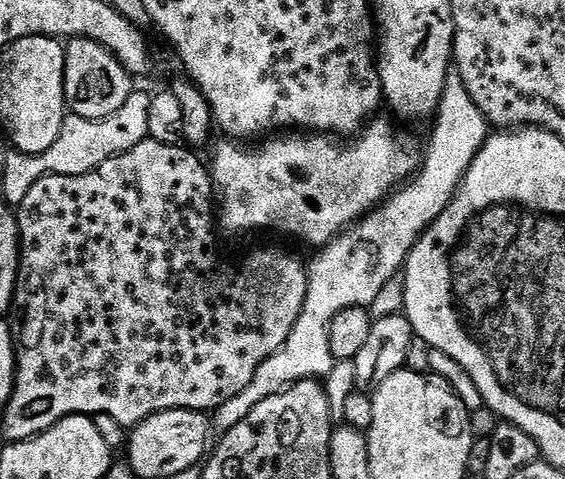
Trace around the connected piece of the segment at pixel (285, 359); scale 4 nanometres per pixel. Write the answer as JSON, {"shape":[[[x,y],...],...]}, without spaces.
{"shape":[[[454,71],[447,74],[439,112],[435,114],[433,124],[427,153],[425,149],[414,180],[392,192],[382,205],[372,209],[366,217],[359,218],[339,236],[332,237],[330,243],[322,246],[316,252],[319,254],[309,261],[305,307],[297,323],[293,323],[289,339],[285,339],[283,346],[257,367],[257,375],[253,375],[252,381],[239,394],[214,410],[213,425],[220,434],[237,427],[237,423],[241,423],[241,419],[261,403],[261,399],[269,399],[269,395],[277,395],[298,381],[326,379],[336,362],[333,351],[329,351],[329,327],[333,319],[349,307],[371,306],[381,287],[396,280],[397,274],[406,266],[407,257],[422,233],[439,218],[441,211],[445,211],[489,136],[489,126],[485,115],[481,115],[481,107],[473,103],[469,91],[465,91],[463,80]]]}

